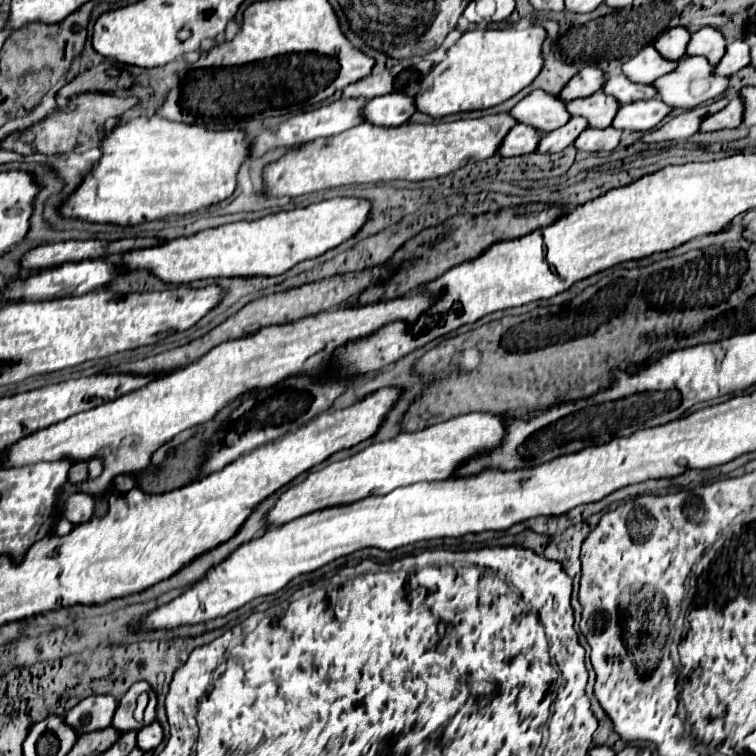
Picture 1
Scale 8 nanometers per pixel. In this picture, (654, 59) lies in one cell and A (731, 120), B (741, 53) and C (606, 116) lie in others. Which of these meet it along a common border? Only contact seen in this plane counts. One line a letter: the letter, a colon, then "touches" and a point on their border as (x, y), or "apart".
A: apart
B: apart
C: apart

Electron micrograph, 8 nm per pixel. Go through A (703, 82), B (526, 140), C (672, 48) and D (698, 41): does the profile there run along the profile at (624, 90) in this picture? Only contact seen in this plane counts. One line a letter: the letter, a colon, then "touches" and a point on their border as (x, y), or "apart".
A: touches (657, 90)
B: apart
C: apart
D: apart

